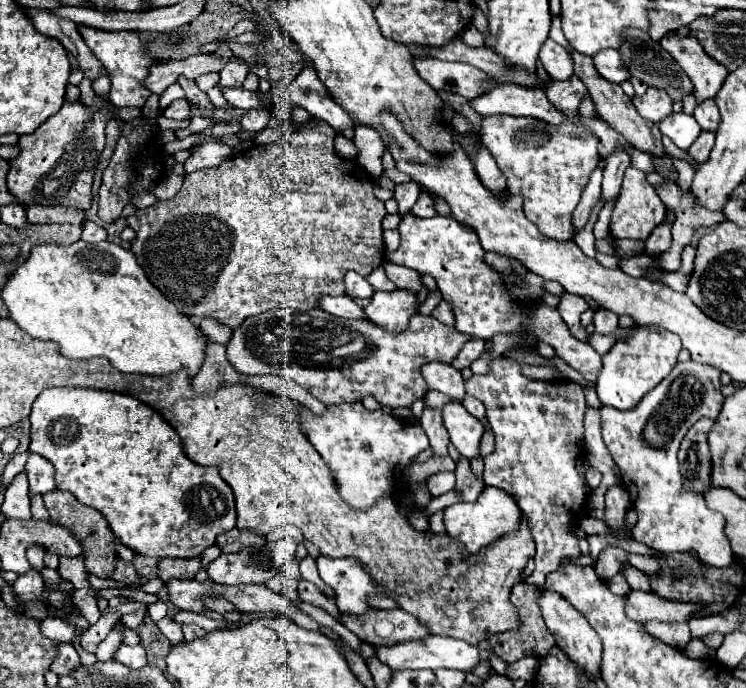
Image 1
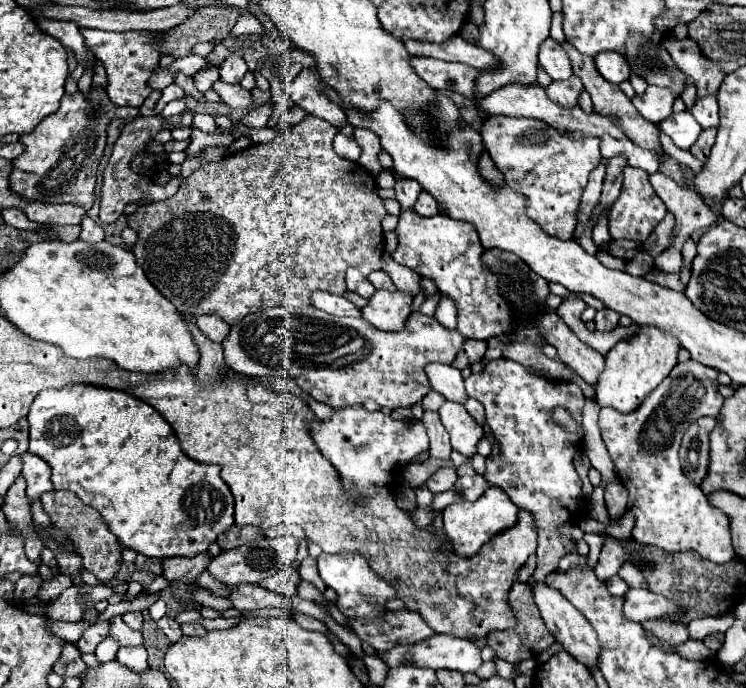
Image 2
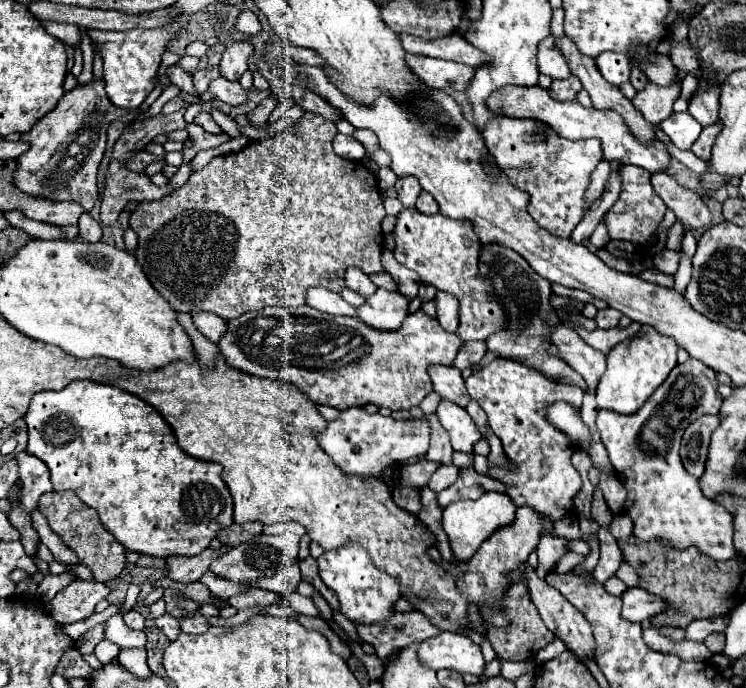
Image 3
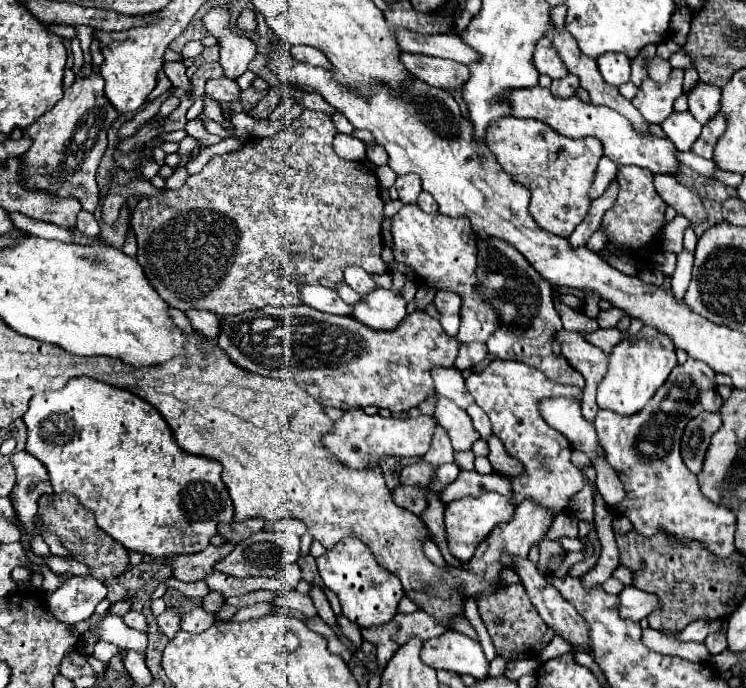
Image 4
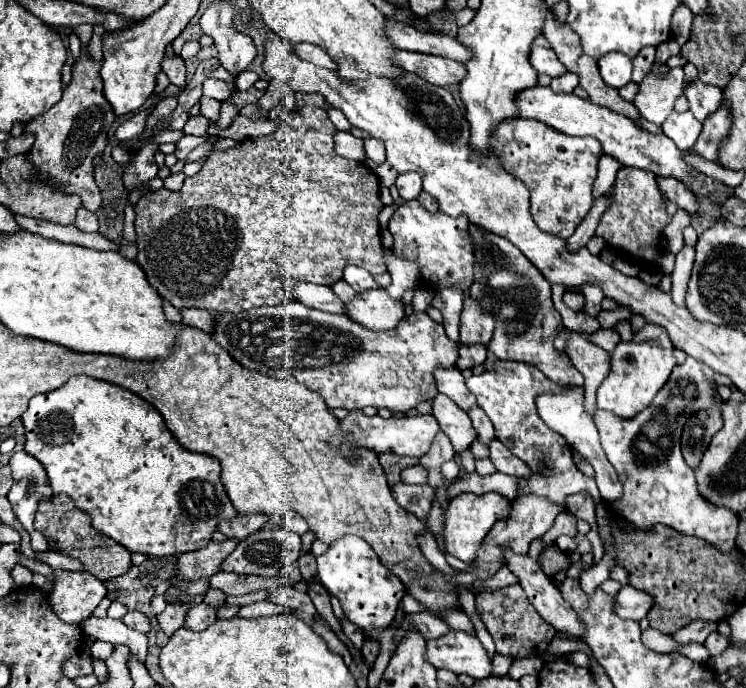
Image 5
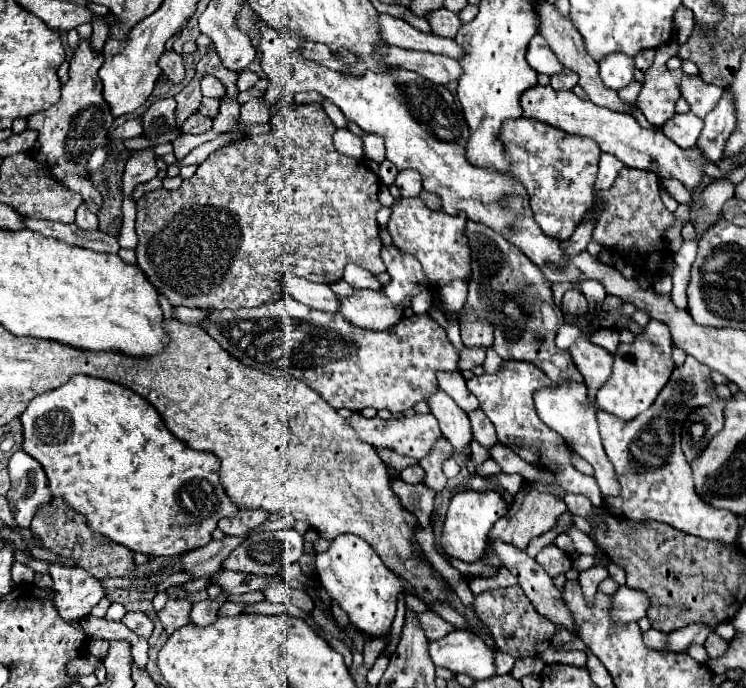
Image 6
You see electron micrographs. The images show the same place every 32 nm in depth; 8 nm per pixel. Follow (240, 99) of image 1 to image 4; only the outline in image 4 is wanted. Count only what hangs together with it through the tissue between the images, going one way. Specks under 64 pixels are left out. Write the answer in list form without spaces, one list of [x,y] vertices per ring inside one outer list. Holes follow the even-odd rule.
[[[218,78],[218,80],[208,80],[206,84],[206,94],[218,102],[238,102],[242,96],[240,96],[240,86],[234,82],[234,80],[228,80],[228,78]]]

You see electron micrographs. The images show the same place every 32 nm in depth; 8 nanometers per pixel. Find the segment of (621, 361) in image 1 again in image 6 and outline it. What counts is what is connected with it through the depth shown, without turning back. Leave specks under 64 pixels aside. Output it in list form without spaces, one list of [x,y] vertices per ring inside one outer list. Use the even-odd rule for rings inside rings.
[[[652,320],[644,326],[644,330],[634,338],[632,344],[619,344],[614,354],[612,376],[608,378],[608,384],[604,384],[598,390],[596,404],[600,410],[606,410],[622,420],[634,420],[640,412],[652,406],[658,392],[666,386],[672,370],[674,360],[672,360],[670,332],[662,322]]]

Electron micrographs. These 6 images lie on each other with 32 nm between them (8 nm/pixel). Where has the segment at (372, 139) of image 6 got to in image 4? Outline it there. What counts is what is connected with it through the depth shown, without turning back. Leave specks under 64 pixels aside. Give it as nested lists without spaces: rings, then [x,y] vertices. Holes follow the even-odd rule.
[[[370,144],[366,150],[368,150],[368,160],[374,162],[376,166],[388,164],[388,154],[384,154],[384,148],[380,148],[378,144]]]

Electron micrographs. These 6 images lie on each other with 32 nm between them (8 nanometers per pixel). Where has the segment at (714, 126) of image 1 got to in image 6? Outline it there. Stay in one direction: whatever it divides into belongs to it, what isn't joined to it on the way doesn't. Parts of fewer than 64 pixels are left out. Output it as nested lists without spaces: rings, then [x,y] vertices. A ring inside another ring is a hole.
[[[684,76],[680,88],[682,88],[682,96],[690,104],[690,110],[698,118],[704,118],[708,114],[708,110],[712,110],[712,106],[716,106],[716,102],[720,100],[720,94],[722,94],[722,88],[702,82],[700,76]]]

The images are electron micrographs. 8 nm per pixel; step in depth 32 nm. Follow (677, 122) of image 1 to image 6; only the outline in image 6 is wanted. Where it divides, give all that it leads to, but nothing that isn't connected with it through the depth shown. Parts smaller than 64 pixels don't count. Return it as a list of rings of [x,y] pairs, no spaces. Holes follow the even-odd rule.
[[[692,112],[686,114],[674,114],[664,126],[662,132],[674,140],[680,148],[692,148],[702,132],[704,122],[700,118],[696,118]]]

